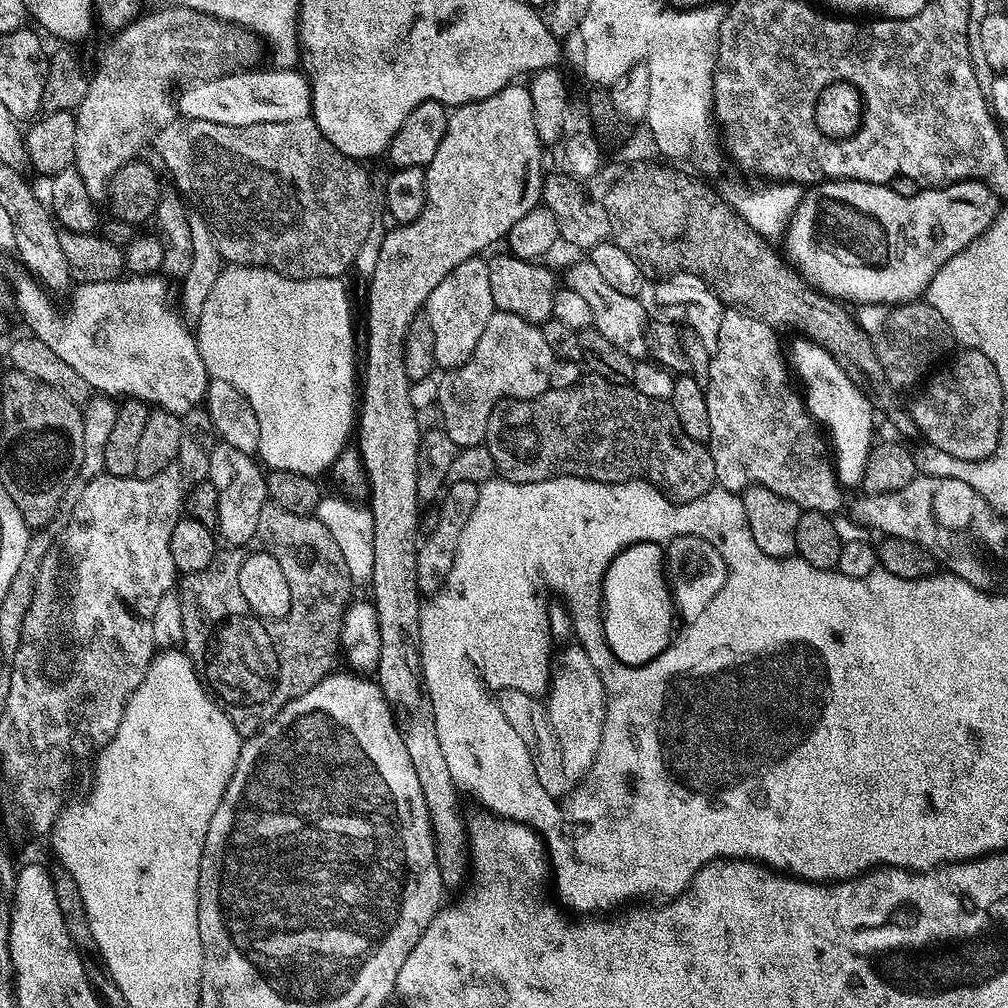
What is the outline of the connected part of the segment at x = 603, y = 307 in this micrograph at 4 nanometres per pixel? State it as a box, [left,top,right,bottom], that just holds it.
[562,258,649,361]

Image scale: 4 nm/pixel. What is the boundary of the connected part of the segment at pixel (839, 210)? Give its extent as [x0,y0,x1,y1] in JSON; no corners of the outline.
[783,180,1001,304]

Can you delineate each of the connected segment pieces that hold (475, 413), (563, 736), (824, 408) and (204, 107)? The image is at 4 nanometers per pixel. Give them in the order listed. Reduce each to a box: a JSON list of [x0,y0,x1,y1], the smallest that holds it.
[[436,310,554,449],[546,646,608,782],[790,338,874,489],[176,68,312,126]]

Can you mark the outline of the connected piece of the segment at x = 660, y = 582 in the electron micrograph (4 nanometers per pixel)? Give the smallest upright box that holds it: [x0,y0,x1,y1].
[604,544,674,662]

